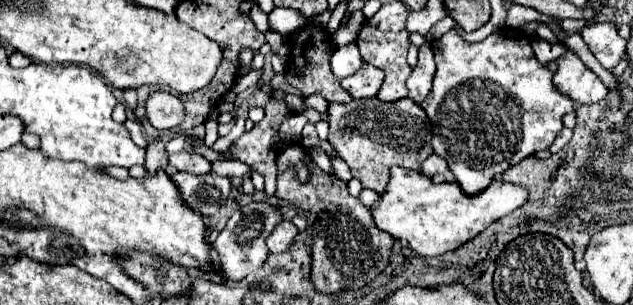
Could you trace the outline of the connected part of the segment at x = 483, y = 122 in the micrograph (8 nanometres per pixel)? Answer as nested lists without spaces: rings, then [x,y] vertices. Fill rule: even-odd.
[[[452,28],[442,38],[432,42],[432,52],[436,58],[434,86],[422,102],[422,108],[432,122],[432,148],[436,154],[448,160],[456,182],[468,194],[484,190],[494,176],[500,176],[506,168],[518,164],[526,156],[532,156],[538,150],[546,150],[562,130],[564,114],[574,110],[574,100],[556,90],[552,82],[554,74],[546,64],[538,62],[530,46],[530,38],[520,30],[504,28],[492,32],[482,42],[470,44]],[[476,82],[484,82],[488,86],[480,88],[476,96],[464,96],[464,90],[476,92],[472,90]]]

